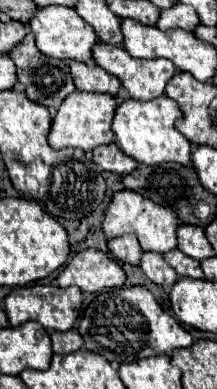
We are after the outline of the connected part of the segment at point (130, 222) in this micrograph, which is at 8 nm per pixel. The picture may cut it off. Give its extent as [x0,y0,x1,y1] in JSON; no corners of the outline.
[102,190,180,254]

